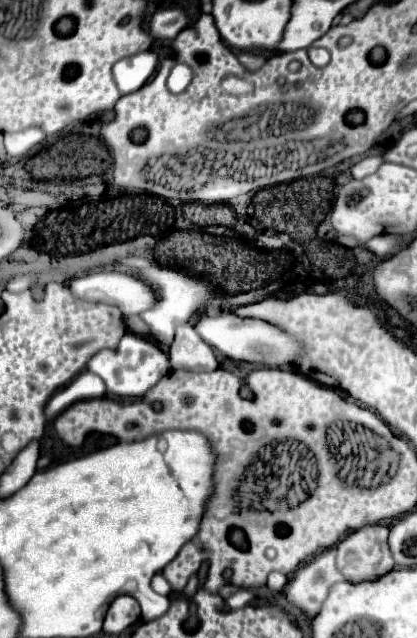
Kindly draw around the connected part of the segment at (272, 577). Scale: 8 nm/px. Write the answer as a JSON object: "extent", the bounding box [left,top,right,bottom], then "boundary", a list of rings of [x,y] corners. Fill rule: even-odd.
{"extent":[267,572,287,592],"boundary":[[[271,572],[267,578],[267,588],[271,592],[281,592],[285,588],[285,584],[287,584],[287,576],[281,572]]]}

